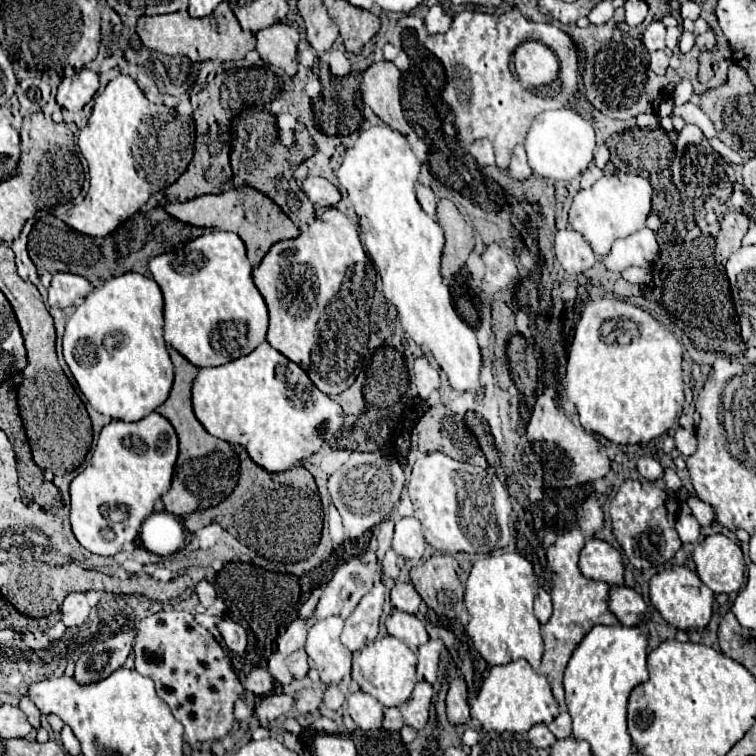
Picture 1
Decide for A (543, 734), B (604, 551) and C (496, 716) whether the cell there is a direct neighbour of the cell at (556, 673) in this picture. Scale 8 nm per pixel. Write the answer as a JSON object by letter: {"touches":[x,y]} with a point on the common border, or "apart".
{"A":"apart","B":{"touches":[582,572]},"C":{"touches":[550,686]}}

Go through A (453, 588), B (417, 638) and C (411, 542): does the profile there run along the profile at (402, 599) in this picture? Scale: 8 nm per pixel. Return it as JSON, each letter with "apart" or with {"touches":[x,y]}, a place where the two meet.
{"A":{"touches":[415,589]},"B":{"touches":[404,611]},"C":"apart"}

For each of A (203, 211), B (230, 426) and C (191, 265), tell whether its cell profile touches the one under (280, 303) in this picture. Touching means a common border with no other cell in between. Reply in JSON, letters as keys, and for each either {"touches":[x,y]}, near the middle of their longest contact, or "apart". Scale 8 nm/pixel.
{"A":{"touches":[274,244]},"B":{"touches":[300,368]},"C":{"touches":[264,302]}}

